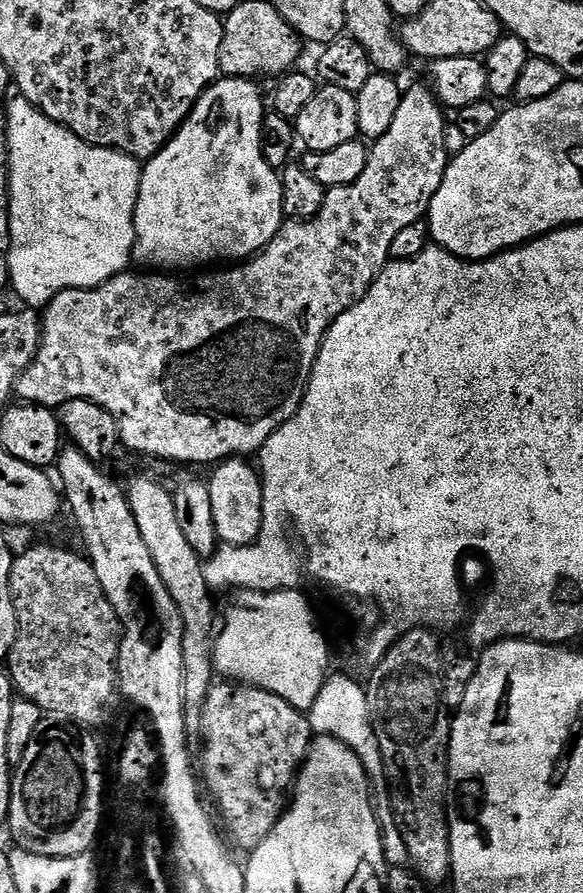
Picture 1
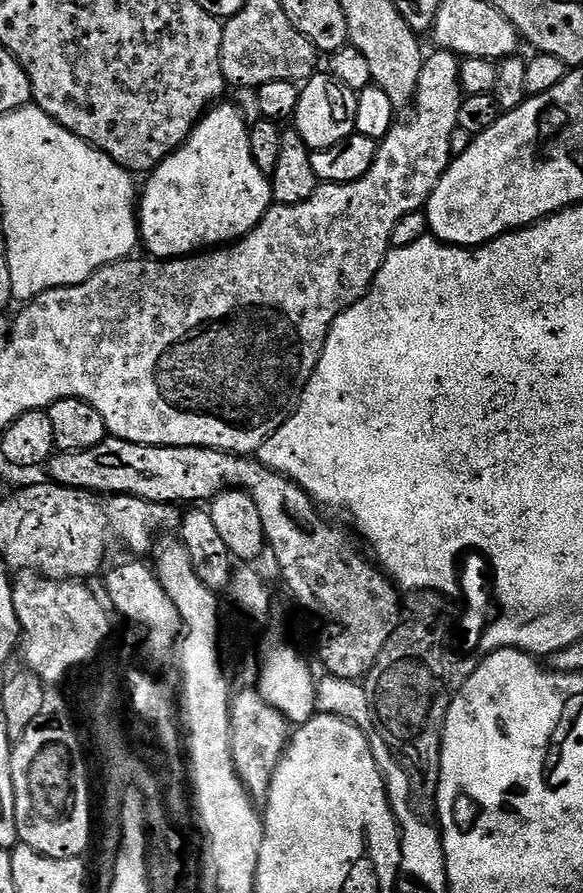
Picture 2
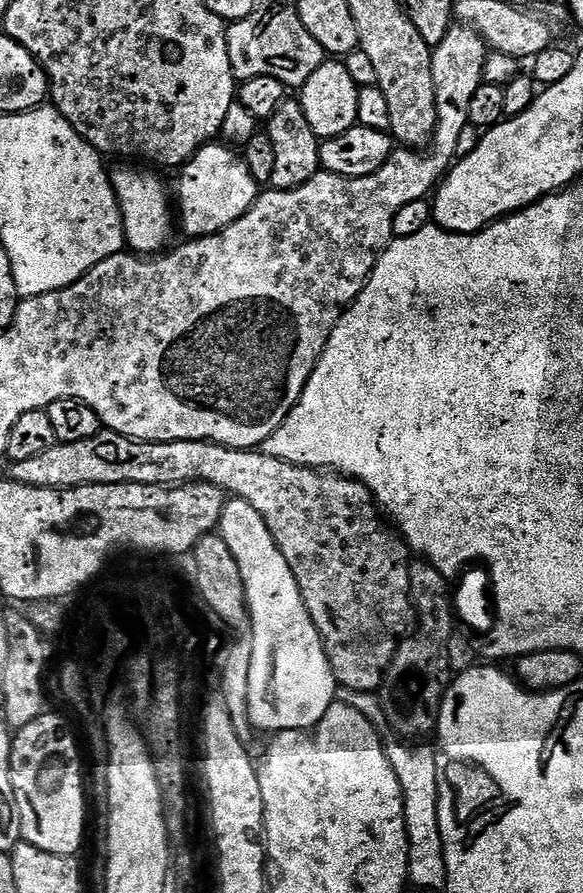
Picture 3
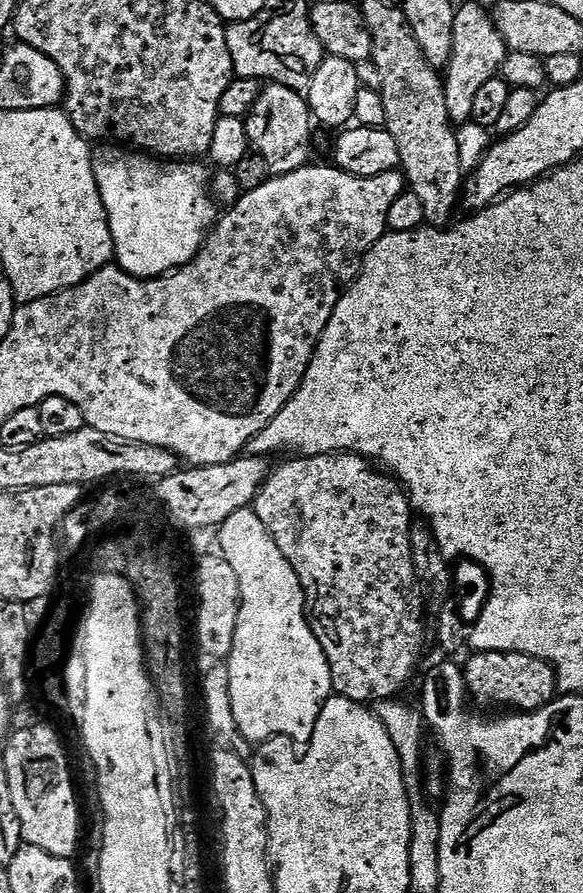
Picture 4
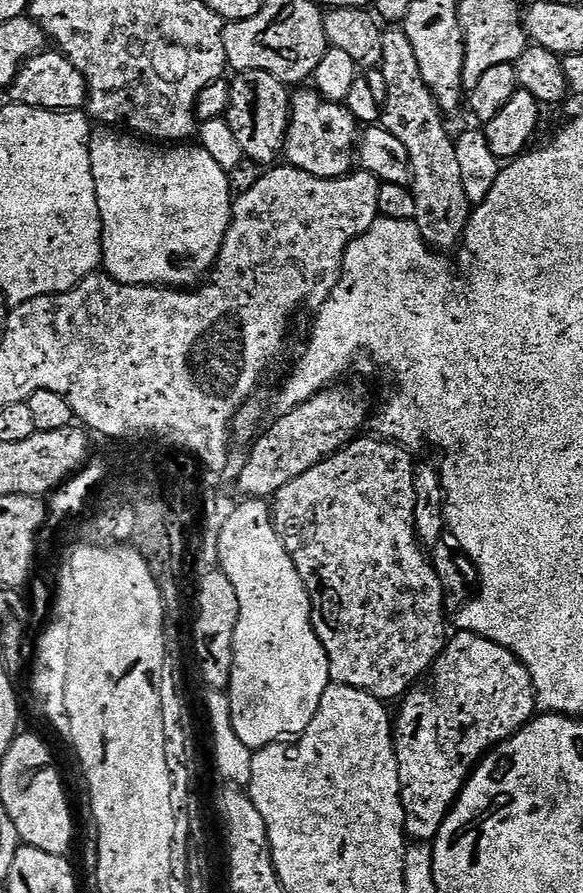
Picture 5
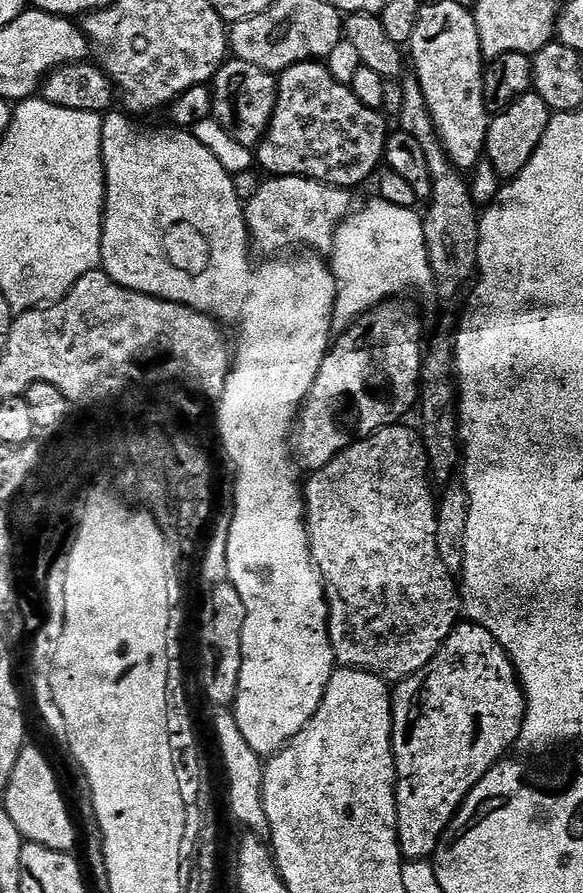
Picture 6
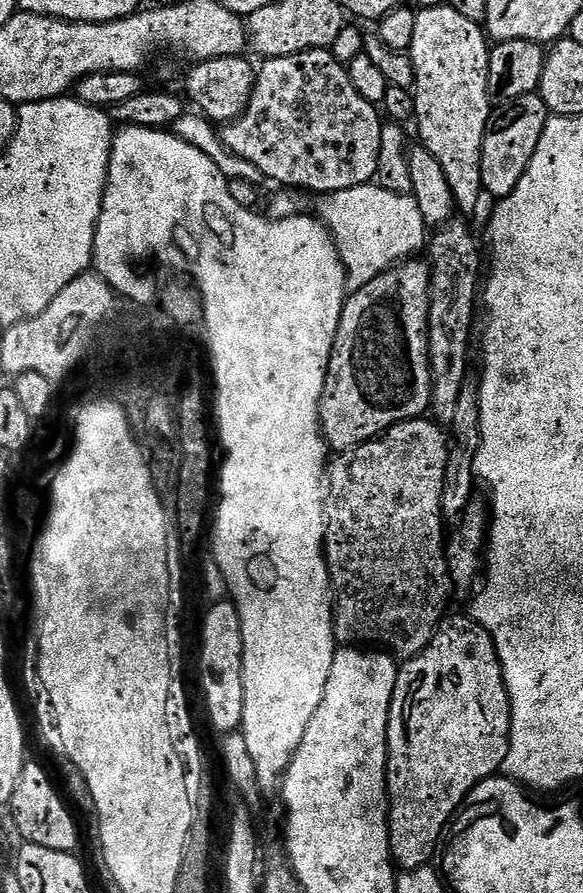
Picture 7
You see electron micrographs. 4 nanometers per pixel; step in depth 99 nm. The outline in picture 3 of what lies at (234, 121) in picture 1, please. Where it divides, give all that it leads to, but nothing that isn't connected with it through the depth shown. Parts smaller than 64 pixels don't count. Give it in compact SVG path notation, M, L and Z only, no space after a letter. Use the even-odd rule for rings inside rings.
M223 142L205 144L179 169L176 188L174 184L174 204L178 209L178 228L185 232L185 237L218 234L226 230L226 226L238 222L238 218L254 206L258 185L243 159L232 152L235 151Z

